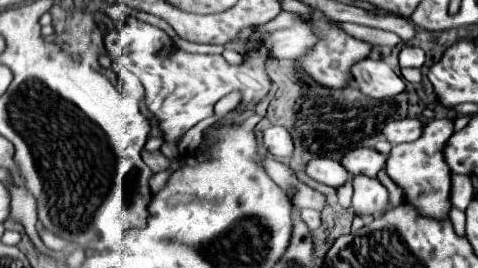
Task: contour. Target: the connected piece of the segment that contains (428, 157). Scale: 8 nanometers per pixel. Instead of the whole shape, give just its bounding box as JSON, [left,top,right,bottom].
[385,119,453,219]

